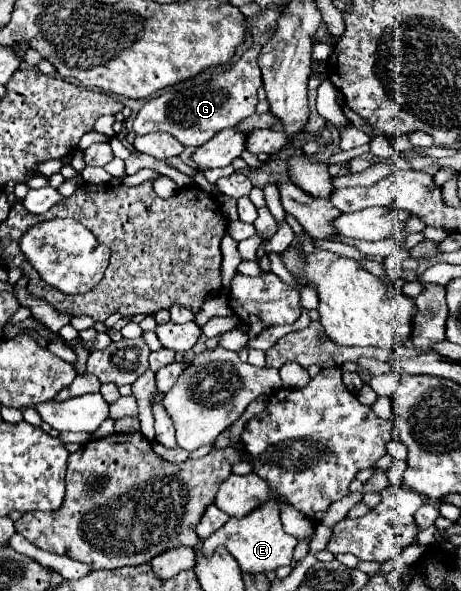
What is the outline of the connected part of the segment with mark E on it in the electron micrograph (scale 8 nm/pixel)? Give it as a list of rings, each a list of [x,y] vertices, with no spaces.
[[[265,503],[261,509],[255,509],[243,519],[231,517],[221,529],[217,529],[209,539],[203,539],[203,555],[209,557],[215,553],[215,549],[223,545],[227,551],[239,561],[241,571],[257,575],[257,573],[269,573],[279,567],[285,567],[293,559],[293,547],[297,545],[297,539],[283,531],[281,519],[279,519],[279,507],[275,503]]]

